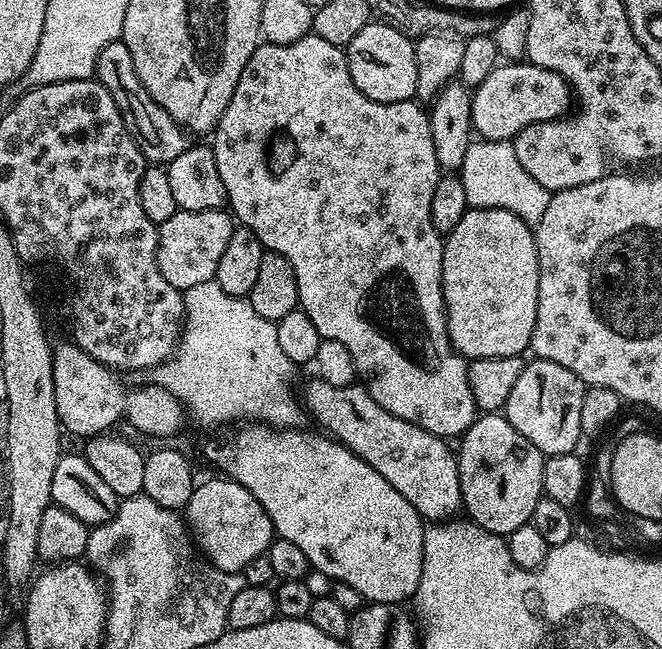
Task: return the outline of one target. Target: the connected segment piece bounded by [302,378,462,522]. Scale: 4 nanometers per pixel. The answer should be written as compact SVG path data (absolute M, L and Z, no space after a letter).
M312 378L312 381L304 388L304 396L302 392L302 400L311 419L313 416L325 428L321 429L329 437L335 438L345 448L349 448L355 456L362 458L374 470L378 470L378 474L382 474L382 478L386 478L386 482L390 482L390 486L394 486L394 490L398 490L398 494L402 494L402 498L406 498L406 502L410 502L410 506L414 506L416 513L425 521L444 522L455 517L461 511L462 501L456 456L453 449L451 452L444 445L447 443L441 437L390 414L390 410L386 410L382 406L378 406L378 402L374 402L374 398L368 393L367 388L356 384L339 388L330 386L330 382L325 380Z

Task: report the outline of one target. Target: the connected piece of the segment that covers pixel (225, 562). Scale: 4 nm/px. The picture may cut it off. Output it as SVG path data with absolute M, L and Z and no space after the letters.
M204 480L195 485L186 509L190 535L205 560L223 572L243 572L246 562L265 555L274 541L274 529L266 510L246 486L237 480Z

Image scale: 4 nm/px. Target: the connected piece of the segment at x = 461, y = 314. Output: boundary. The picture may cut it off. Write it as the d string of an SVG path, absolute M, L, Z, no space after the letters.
M469 208L468 212L454 226L454 230L447 233L442 254L442 294L444 295L444 310L448 318L448 340L452 347L468 360L478 358L506 358L518 356L529 351L532 335L534 334L534 318L538 314L538 282L540 281L540 267L538 266L538 250L536 249L535 231L518 214L510 214L510 210L497 208Z

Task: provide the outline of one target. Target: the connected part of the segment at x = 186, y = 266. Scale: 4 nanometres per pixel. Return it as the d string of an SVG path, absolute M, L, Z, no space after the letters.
M177 210L158 226L156 234L156 261L158 270L162 270L162 278L166 278L170 286L181 290L193 288L207 280L215 280L218 261L226 250L226 242L230 240L233 227L233 217L224 210Z

